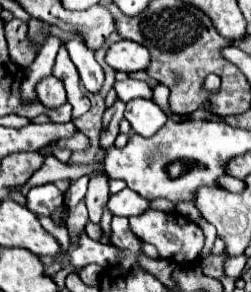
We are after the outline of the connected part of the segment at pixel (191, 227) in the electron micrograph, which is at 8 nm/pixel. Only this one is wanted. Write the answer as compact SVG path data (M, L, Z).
M148 209L146 213L142 213L138 217L130 217L130 229L140 241L152 243L164 259L172 259L180 265L192 265L202 255L202 247L204 247L202 229L196 223L188 221L186 217L178 215L176 211L164 213L164 211L158 211L158 209Z

